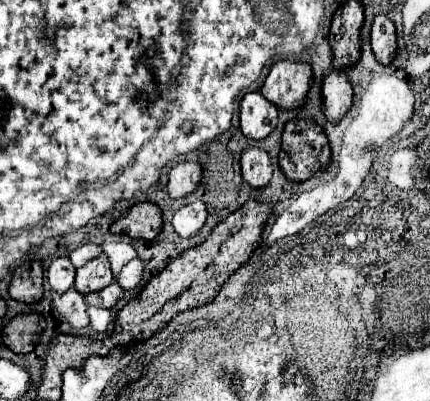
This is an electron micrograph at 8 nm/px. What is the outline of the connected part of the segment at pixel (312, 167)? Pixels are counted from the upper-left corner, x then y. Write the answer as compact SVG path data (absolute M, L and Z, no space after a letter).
M291 119L281 137L279 165L293 181L305 181L331 159L325 131L313 119Z

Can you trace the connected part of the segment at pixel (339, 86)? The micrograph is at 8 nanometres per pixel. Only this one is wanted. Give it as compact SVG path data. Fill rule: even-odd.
M333 69L323 77L323 113L329 121L339 121L351 107L353 89L345 69Z

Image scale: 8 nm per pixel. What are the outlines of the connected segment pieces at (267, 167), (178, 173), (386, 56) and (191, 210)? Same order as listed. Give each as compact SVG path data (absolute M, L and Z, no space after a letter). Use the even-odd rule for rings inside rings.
M247 147L241 153L241 173L249 185L265 187L273 173L269 155L259 147Z
M179 161L169 171L169 183L167 183L169 195L173 199L189 195L191 191L195 191L199 179L201 179L201 165L197 161Z
M377 15L371 25L371 49L381 65L389 65L395 59L395 25L387 15Z
M195 201L189 205L183 205L173 213L171 225L181 237L193 237L205 223L207 219L207 209L203 201Z

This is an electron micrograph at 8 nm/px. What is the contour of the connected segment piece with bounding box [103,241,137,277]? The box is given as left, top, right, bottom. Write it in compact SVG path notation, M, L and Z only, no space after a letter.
M107 241L107 243L103 243L103 253L111 261L111 269L115 273L113 277L117 277L117 271L121 271L121 265L125 265L125 261L131 261L131 259L137 257L133 245L125 243L125 241Z

